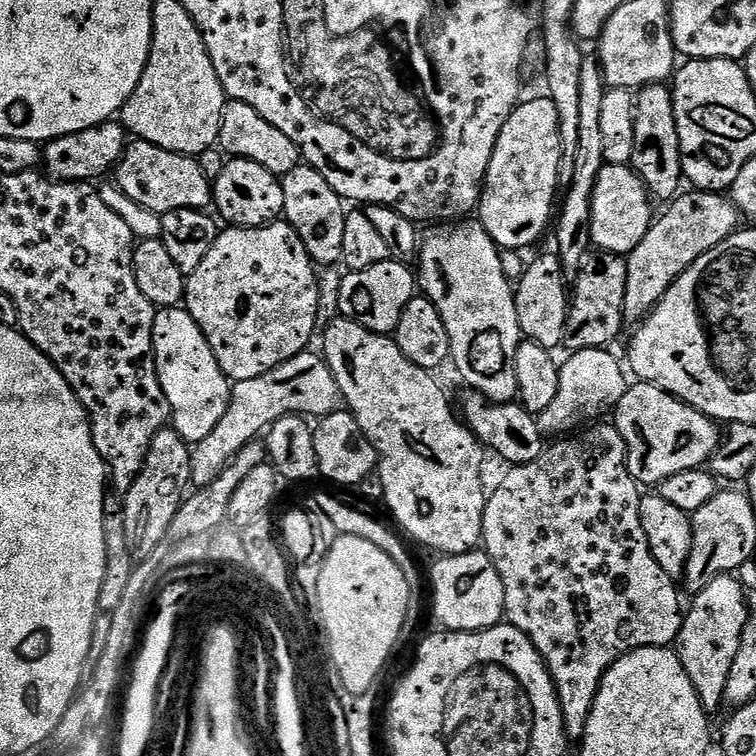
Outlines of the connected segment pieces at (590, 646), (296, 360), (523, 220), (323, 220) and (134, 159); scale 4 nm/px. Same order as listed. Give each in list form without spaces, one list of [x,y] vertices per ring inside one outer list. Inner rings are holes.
[[[604,422],[593,423],[567,438],[560,438],[549,443],[544,453],[534,458],[534,462],[509,467],[508,473],[501,478],[500,485],[493,492],[491,489],[490,495],[485,499],[482,534],[480,535],[483,551],[487,552],[490,562],[494,562],[494,570],[498,570],[498,578],[502,578],[504,615],[507,623],[522,630],[522,634],[530,638],[530,642],[544,659],[544,665],[548,667],[548,673],[552,676],[558,694],[558,702],[564,719],[564,732],[572,742],[579,742],[583,738],[586,722],[590,718],[590,710],[594,706],[594,698],[598,694],[598,686],[606,670],[614,666],[618,657],[625,656],[627,652],[633,652],[635,648],[667,648],[675,645],[684,625],[685,609],[682,604],[680,608],[681,589],[674,577],[666,574],[662,566],[658,566],[654,554],[650,554],[650,542],[646,542],[646,530],[642,530],[642,514],[640,513],[642,488],[628,473],[628,451],[622,434],[615,423],[600,423]]]
[[[312,351],[300,352],[292,359],[266,371],[257,378],[235,381],[226,413],[218,425],[192,448],[191,485],[195,489],[212,483],[248,442],[257,439],[272,423],[287,415],[301,414],[323,418],[337,409],[339,388],[326,360]]]
[[[544,94],[537,100],[527,100],[517,104],[510,118],[506,118],[502,134],[498,134],[478,205],[480,223],[504,250],[528,248],[547,228],[549,231],[554,216],[552,203],[558,200],[558,164],[562,156],[558,109]]]
[[[301,162],[290,174],[282,177],[284,185],[283,219],[302,238],[302,246],[310,254],[312,263],[317,266],[336,266],[341,263],[342,230],[346,204],[340,195],[308,164]]]
[[[133,139],[124,149],[124,157],[114,169],[114,183],[124,191],[126,198],[138,202],[138,206],[146,206],[146,210],[157,212],[161,217],[170,210],[179,208],[204,210],[213,203],[213,181],[202,174],[197,157],[174,154],[145,140]]]

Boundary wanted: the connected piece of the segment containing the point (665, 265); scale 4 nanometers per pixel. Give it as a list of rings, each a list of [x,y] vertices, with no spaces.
[[[688,190],[677,195],[667,205],[664,213],[652,221],[650,230],[638,246],[628,253],[626,270],[626,298],[624,318],[628,322],[639,322],[656,308],[656,303],[666,294],[669,286],[702,254],[714,250],[733,232],[741,227],[742,217],[739,208],[727,195],[718,192]]]

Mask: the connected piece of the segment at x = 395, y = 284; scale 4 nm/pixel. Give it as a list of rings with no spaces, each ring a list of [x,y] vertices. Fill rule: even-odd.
[[[389,258],[386,262],[378,262],[378,266],[348,272],[340,287],[339,315],[345,320],[358,322],[371,332],[395,333],[406,306],[418,292],[417,277],[408,267],[399,259]]]

